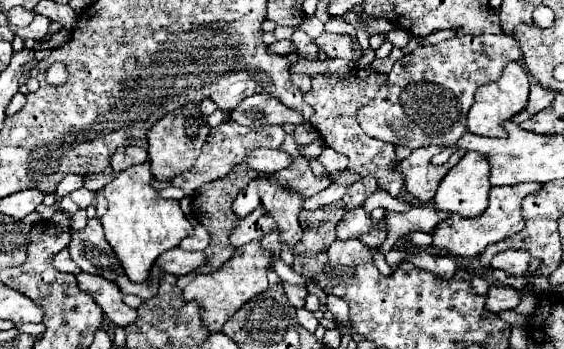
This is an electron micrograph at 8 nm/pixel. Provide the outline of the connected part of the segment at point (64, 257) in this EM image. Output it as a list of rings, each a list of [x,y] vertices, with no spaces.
[[[63,249],[61,253],[57,253],[57,255],[53,257],[53,263],[55,263],[55,267],[57,267],[59,271],[63,271],[63,273],[73,273],[73,275],[77,275],[77,273],[81,271],[81,269],[73,263],[68,249]]]

